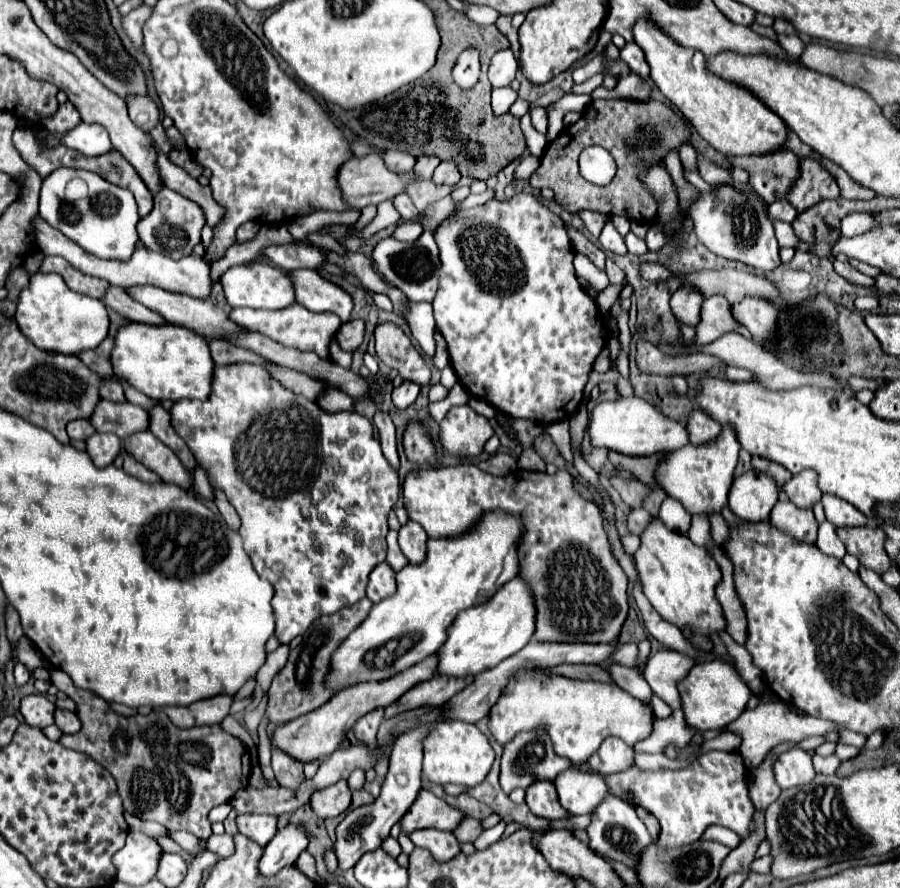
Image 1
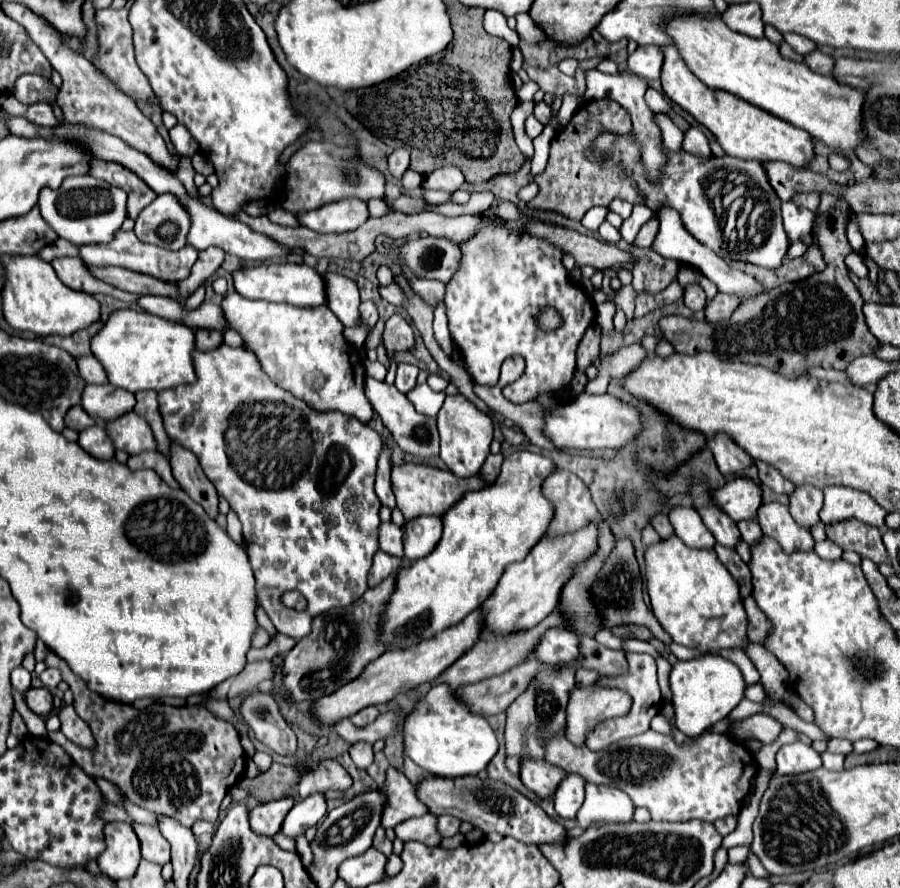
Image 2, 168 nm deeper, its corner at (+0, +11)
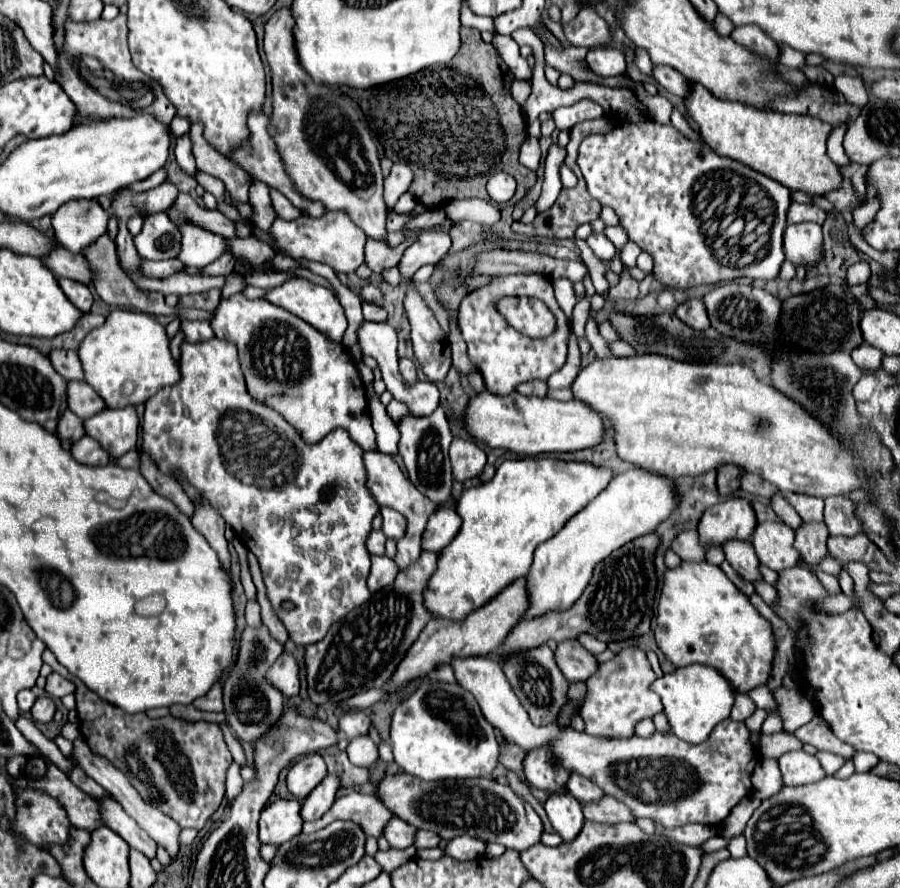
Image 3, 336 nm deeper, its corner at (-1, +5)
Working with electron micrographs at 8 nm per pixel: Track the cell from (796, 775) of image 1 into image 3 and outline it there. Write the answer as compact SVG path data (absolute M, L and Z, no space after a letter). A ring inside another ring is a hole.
M805 750L787 752L779 758L779 768L783 774L783 782L787 786L803 786L809 782L819 782L825 776L819 760Z

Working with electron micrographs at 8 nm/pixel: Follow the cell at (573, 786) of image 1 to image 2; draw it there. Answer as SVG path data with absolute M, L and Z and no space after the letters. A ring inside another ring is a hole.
M568 774L558 790L554 792L554 810L564 820L574 820L576 812L584 802L584 778L578 774Z

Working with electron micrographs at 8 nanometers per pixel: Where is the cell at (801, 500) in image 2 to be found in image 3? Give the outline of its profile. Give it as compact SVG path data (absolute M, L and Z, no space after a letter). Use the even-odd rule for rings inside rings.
M803 522L795 530L795 548L801 552L801 560L809 566L817 566L827 556L825 540L829 532L821 522Z

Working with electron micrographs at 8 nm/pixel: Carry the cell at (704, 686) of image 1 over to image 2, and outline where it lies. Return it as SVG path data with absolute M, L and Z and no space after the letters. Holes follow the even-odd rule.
M704 654L694 660L676 662L670 670L668 682L672 690L676 728L686 736L700 736L718 720L726 718L738 706L746 688L738 666L716 654Z

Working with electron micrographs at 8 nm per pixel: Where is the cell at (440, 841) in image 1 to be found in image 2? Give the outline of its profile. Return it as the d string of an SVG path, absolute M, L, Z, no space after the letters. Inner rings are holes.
M414 816L408 818L404 822L400 822L396 828L396 838L400 838L402 842L408 840L416 840L422 842L426 846L438 846L440 844L440 834L436 830L436 816Z

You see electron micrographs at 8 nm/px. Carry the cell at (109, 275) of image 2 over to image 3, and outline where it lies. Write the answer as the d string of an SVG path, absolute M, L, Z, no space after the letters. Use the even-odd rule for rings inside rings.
M63 246L53 250L53 254L49 254L49 260L43 258L43 262L55 276L65 276L83 282L85 286L93 286L95 282L95 272L89 260L83 254L71 254Z

